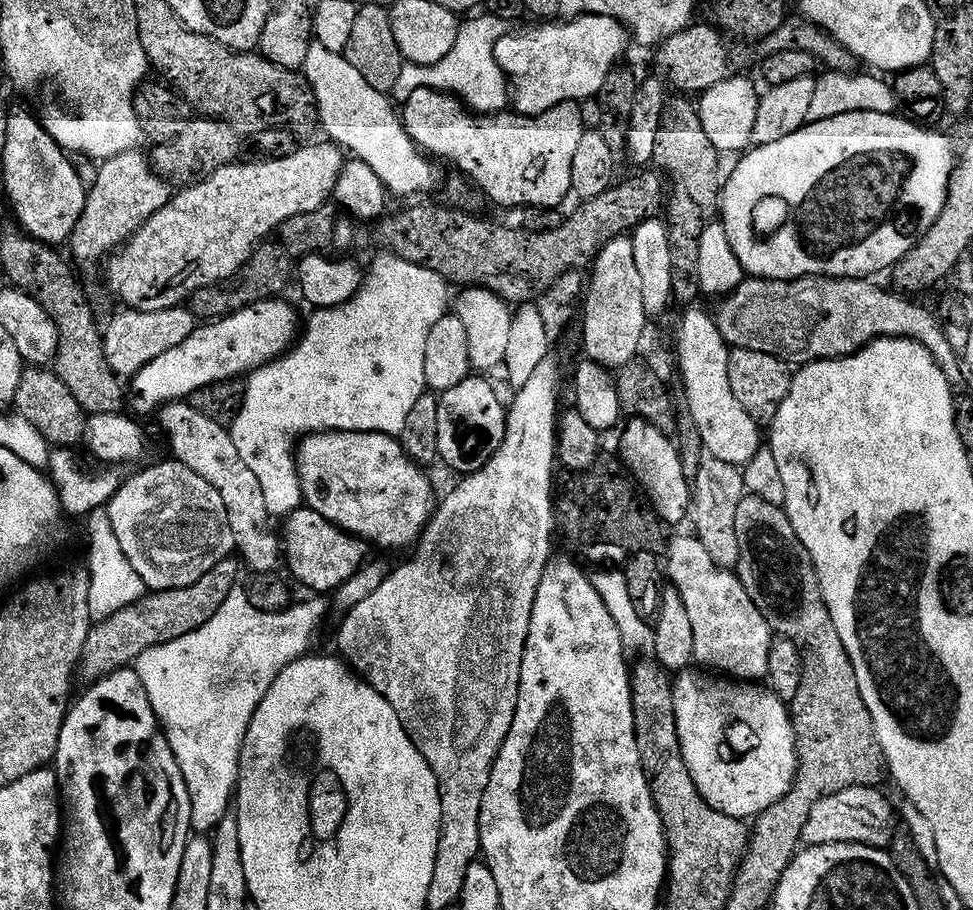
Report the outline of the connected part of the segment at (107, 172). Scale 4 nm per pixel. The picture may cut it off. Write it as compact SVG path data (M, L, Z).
M133 150L111 156L100 164L98 182L88 189L82 218L78 218L78 226L72 231L70 247L73 254L84 264L103 261L127 244L145 222L171 202L173 195L173 185L157 174L145 153L143 156L140 150Z

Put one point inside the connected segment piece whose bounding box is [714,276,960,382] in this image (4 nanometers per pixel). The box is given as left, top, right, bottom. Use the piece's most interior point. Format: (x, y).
(812, 318)

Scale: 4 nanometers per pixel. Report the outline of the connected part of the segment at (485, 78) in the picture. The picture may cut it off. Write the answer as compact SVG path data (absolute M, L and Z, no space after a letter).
M481 14L477 20L465 19L460 26L458 42L454 42L454 50L450 50L442 62L429 68L405 63L394 91L395 99L403 102L410 98L410 94L414 94L414 90L434 88L437 92L446 92L459 98L477 114L499 114L505 111L510 104L510 85L496 61L496 43L504 35L505 21L496 16Z

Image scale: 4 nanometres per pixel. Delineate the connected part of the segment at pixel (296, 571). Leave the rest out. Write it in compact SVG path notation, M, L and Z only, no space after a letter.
M301 506L295 512L289 512L283 521L282 556L286 561L286 568L292 571L291 579L305 584L312 594L335 593L354 574L360 571L366 563L364 551L366 545L363 540L357 540L349 532L344 532L336 524L331 524L322 514L314 509Z

